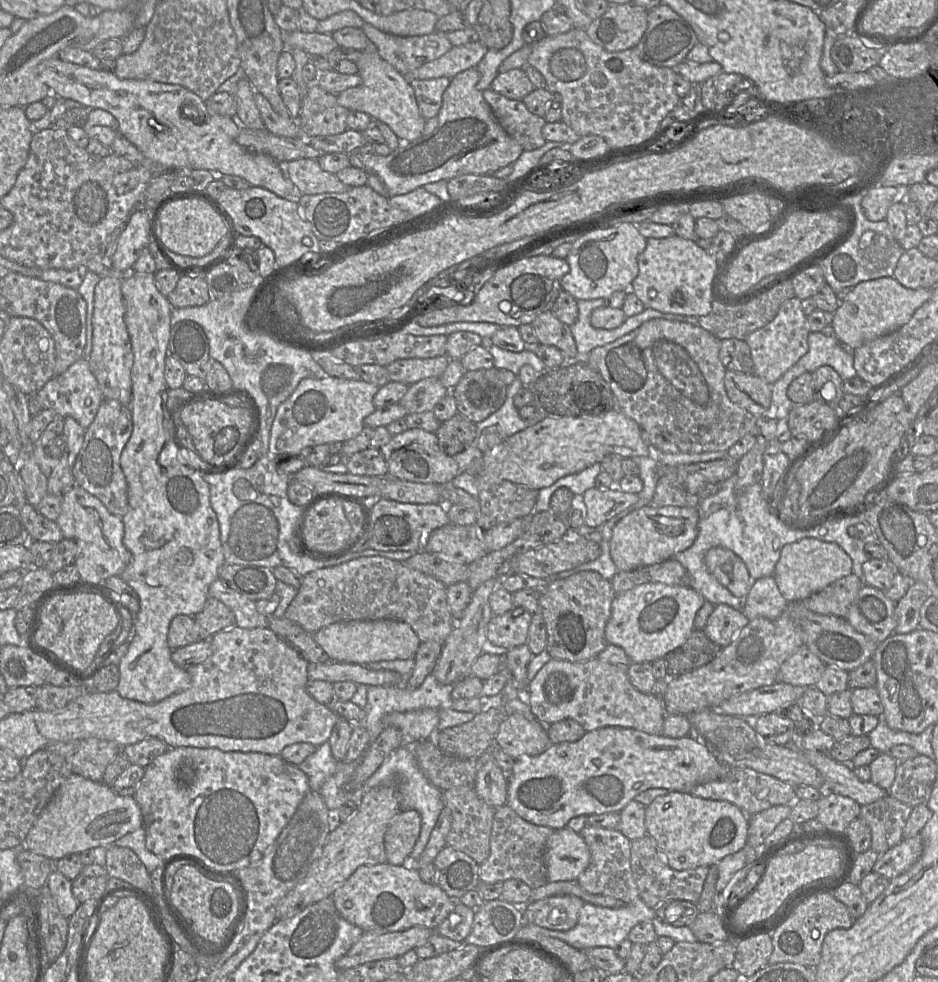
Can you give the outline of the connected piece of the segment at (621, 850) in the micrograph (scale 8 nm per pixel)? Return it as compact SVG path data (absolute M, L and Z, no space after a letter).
M585 825L579 832L590 851L590 862L579 875L579 885L590 894L611 896L631 903L639 898L639 890L631 870L631 840L618 829Z

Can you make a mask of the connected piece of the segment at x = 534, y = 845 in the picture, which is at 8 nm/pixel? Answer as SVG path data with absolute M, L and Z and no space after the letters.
M504 804L496 808L490 835L490 854L479 865L480 883L504 882L519 879L531 889L548 882L546 867L546 842L554 829L535 825L521 818L511 807Z

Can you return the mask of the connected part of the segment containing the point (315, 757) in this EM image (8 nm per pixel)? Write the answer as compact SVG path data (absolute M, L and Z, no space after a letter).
M325 742L297 766L307 775L310 789L320 792L325 781L335 772L337 763L329 742Z

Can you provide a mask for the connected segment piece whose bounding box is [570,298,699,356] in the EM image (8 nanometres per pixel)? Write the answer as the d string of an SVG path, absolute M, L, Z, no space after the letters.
M579 299L577 300L577 306L578 318L576 322L570 326L570 330L580 356L587 356L594 348L609 344L635 330L644 322L652 319L661 318L699 326L699 321L697 319L685 315L663 313L652 308L646 308L640 314L627 317L624 323L615 329L597 329L591 325L590 316L594 309L607 306L606 299Z

